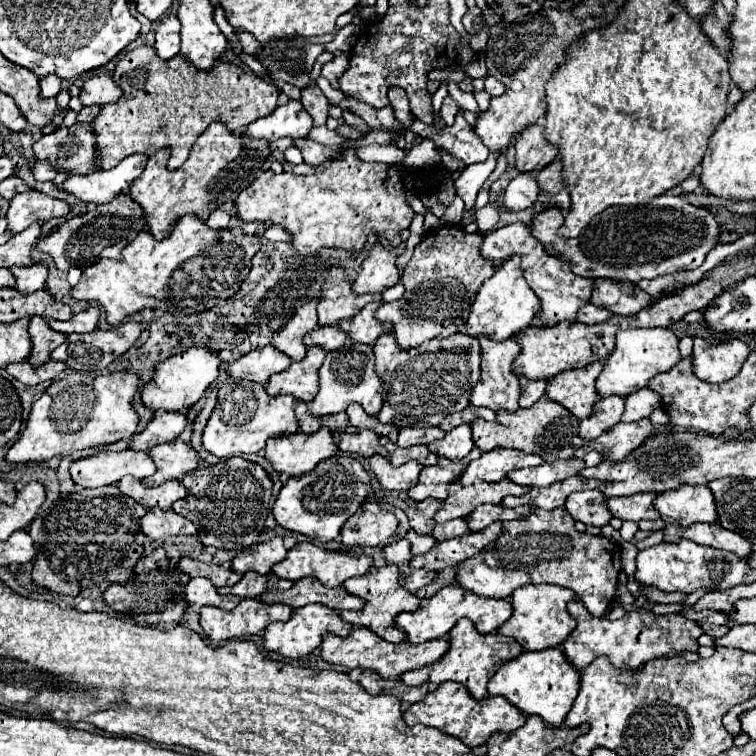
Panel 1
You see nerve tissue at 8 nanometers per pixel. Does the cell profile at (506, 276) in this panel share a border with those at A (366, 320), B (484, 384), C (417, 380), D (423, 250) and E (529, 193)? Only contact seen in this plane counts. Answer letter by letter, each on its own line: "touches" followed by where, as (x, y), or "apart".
A: apart
B: touches (493, 339)
C: touches (471, 335)
D: touches (476, 294)
E: apart

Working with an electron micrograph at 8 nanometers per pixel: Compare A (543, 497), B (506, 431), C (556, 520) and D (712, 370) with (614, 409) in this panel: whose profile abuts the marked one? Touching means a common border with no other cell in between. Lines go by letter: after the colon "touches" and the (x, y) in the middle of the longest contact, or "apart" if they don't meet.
A: apart
B: touches (578, 432)
C: apart
D: apart

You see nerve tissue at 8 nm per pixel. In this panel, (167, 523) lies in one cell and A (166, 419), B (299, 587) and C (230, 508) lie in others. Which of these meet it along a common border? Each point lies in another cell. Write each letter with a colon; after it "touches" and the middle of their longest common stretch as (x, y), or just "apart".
A: apart
B: apart
C: touches (192, 523)

